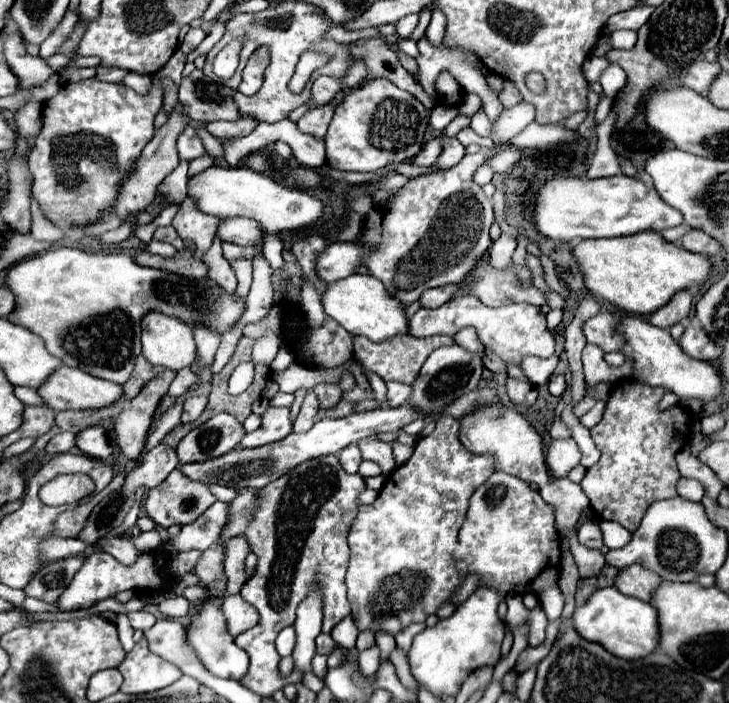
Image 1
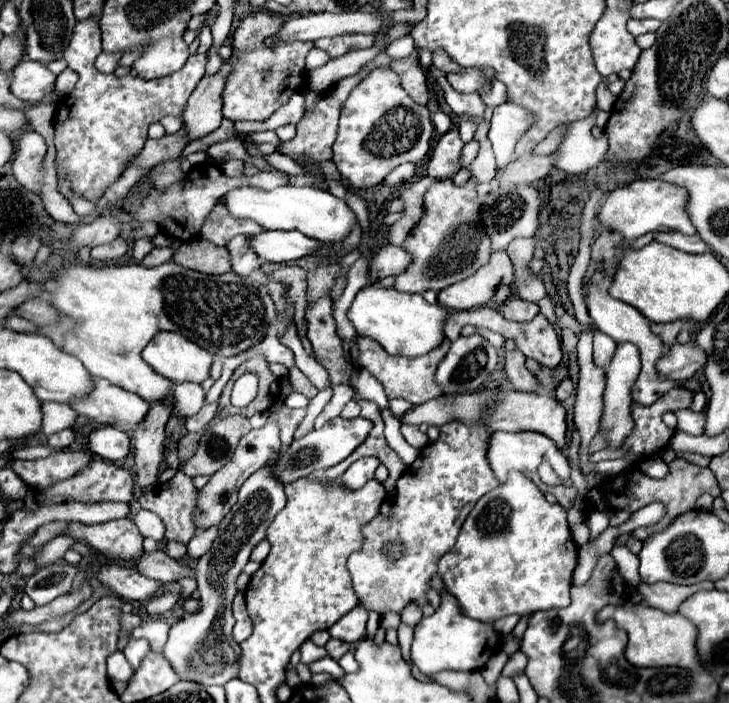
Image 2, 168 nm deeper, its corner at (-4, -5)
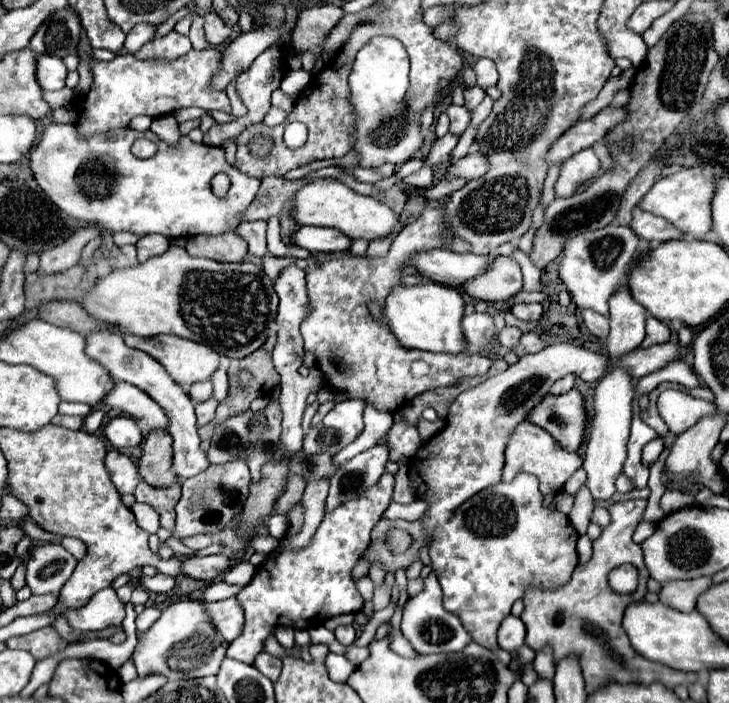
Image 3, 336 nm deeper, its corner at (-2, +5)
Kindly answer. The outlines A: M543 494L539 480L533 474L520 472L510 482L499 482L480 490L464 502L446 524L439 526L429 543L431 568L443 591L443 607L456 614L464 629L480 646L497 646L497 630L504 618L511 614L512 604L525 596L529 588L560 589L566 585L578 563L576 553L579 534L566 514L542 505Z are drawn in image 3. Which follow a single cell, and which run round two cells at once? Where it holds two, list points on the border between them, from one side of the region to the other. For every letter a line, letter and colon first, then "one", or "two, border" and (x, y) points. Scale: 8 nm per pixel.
A: one

